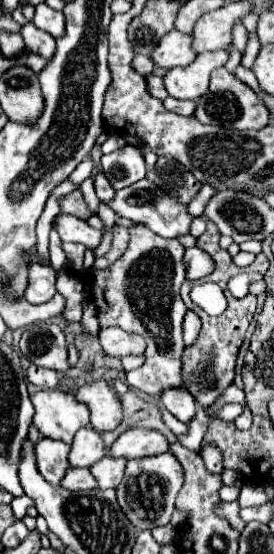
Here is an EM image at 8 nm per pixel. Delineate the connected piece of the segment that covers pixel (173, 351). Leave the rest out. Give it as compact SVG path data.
M143 225L129 227L129 235L129 247L115 263L105 271L91 273L95 291L99 285L99 297L95 297L95 303L99 307L99 325L121 327L129 333L139 333L141 337L145 337L147 359L141 367L127 373L127 383L133 389L139 389L153 397L159 397L167 389L189 391L181 375L181 355L185 351L181 325L187 307L179 295L179 287L185 281L185 249L177 239L157 237Z

